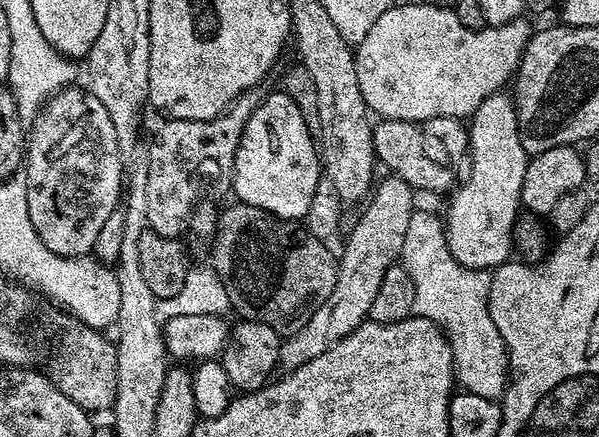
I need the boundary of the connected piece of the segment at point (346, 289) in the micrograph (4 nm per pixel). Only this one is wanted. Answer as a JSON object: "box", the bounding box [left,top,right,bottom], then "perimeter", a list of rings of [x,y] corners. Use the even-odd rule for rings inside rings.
{"box":[277,175,415,370],"perimeter":[[[389,175],[386,178],[368,198],[364,206],[366,209],[354,223],[341,253],[339,249],[335,291],[327,295],[327,303],[323,303],[323,307],[319,307],[319,311],[315,311],[315,315],[311,315],[311,319],[307,319],[307,323],[299,327],[299,331],[282,340],[277,360],[282,370],[297,369],[303,363],[316,359],[323,355],[323,351],[339,343],[339,339],[351,335],[351,331],[365,324],[371,311],[371,303],[379,292],[379,283],[383,283],[383,275],[387,275],[392,265],[398,264],[403,251],[403,238],[407,236],[407,223],[411,221],[411,215],[415,211],[415,190],[401,177]]]}

